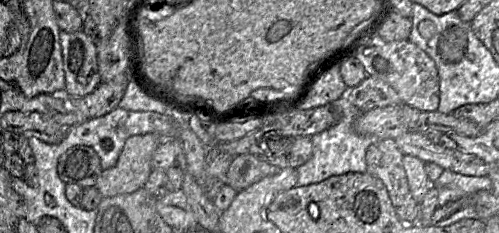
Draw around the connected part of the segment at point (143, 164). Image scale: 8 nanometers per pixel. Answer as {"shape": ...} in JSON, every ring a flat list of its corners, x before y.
{"shape":[[155,133,129,137,116,165,101,172,95,187,104,197,129,194,143,188,152,170,152,155,161,141]]}

